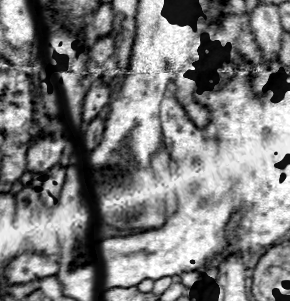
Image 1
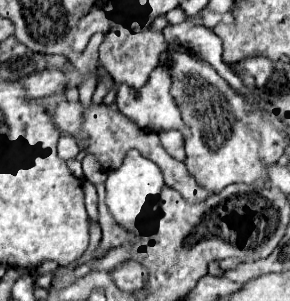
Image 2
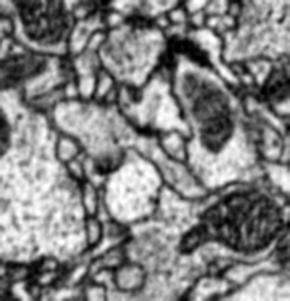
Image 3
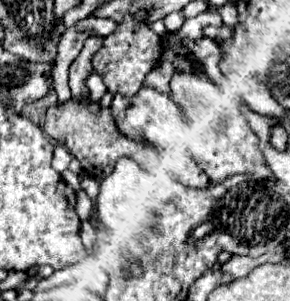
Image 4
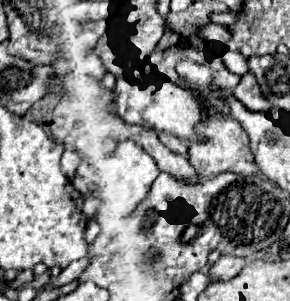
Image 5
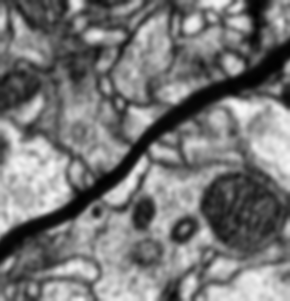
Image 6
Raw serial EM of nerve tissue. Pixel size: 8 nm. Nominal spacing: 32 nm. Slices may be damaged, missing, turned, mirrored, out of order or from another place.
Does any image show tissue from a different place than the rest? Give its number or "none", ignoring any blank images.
1

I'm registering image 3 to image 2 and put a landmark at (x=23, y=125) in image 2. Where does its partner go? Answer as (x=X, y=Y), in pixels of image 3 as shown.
(x=23, y=125)

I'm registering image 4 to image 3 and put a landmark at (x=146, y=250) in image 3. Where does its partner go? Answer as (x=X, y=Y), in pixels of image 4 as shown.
(x=150, y=241)

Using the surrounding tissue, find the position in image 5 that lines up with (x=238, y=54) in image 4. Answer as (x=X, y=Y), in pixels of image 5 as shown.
(x=239, y=35)

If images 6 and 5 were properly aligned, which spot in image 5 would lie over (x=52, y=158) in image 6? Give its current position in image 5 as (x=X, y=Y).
(x=44, y=150)

